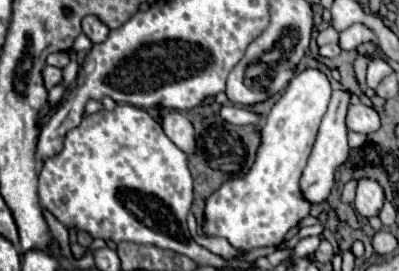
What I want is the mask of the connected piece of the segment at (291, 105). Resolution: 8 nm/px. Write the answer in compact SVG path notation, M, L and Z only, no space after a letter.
M305 68L303 72L299 72L289 82L289 86L283 92L283 96L279 98L279 102L267 114L267 122L261 128L263 144L259 146L257 160L251 166L249 174L244 174L240 178L235 176L225 184L221 184L221 188L217 188L207 198L207 202L205 202L205 232L209 236L223 236L223 238L229 240L229 244L233 248L237 248L241 252L251 252L251 250L261 248L261 246L279 244L283 240L283 236L293 226L297 226L299 220L303 220L309 214L311 204L303 200L303 194L299 190L299 178L301 178L301 172L307 164L311 148L315 144L319 122L321 122L323 114L327 112L331 92L333 92L331 90L331 80L319 68Z

